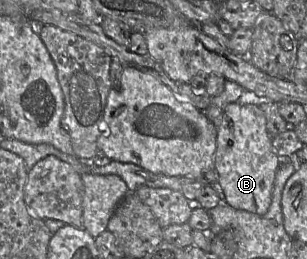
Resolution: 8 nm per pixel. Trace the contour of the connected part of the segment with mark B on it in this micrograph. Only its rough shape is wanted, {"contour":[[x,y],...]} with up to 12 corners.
{"contour":[[230,103],[214,169],[223,200],[264,215],[281,158],[259,105]]}

